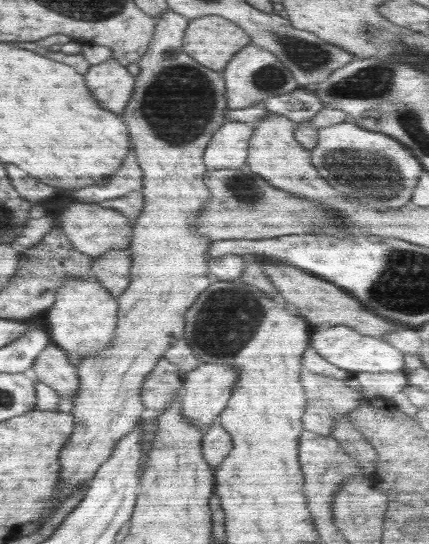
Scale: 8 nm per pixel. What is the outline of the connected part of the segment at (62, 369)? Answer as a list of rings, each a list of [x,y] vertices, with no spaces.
[[[52,343],[35,357],[30,373],[50,386],[61,399],[72,400],[77,395],[78,366],[71,365],[67,352]]]

